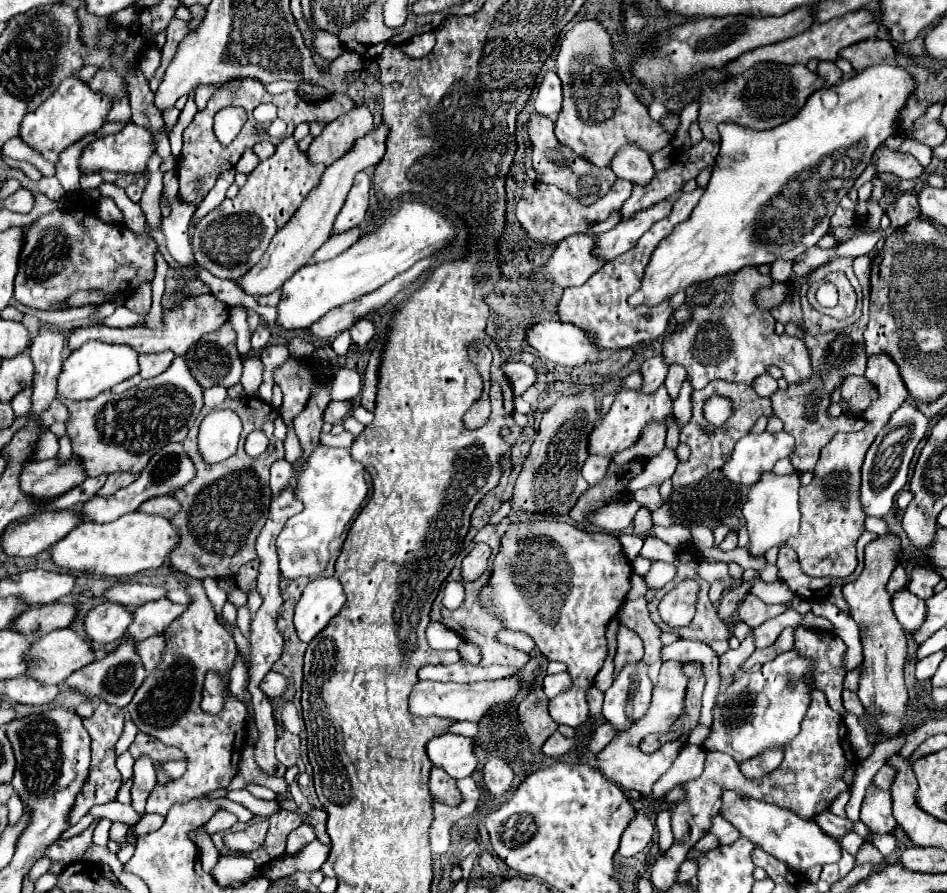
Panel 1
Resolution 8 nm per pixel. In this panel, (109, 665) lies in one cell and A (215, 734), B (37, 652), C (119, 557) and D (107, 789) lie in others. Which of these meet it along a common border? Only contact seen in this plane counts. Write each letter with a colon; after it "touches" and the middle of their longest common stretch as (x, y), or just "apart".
A: touches (135, 691)
B: touches (78, 670)
C: apart
D: touches (111, 704)

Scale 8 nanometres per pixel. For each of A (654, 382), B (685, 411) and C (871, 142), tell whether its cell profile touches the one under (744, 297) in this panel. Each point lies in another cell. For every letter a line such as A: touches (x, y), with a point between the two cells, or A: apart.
A: touches (665, 359)
B: touches (690, 382)
C: touches (733, 273)

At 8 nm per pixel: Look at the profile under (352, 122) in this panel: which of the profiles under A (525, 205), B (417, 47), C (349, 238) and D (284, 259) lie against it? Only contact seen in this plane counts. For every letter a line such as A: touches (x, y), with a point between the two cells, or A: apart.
A: apart
B: apart
C: apart
D: touches (350, 148)

